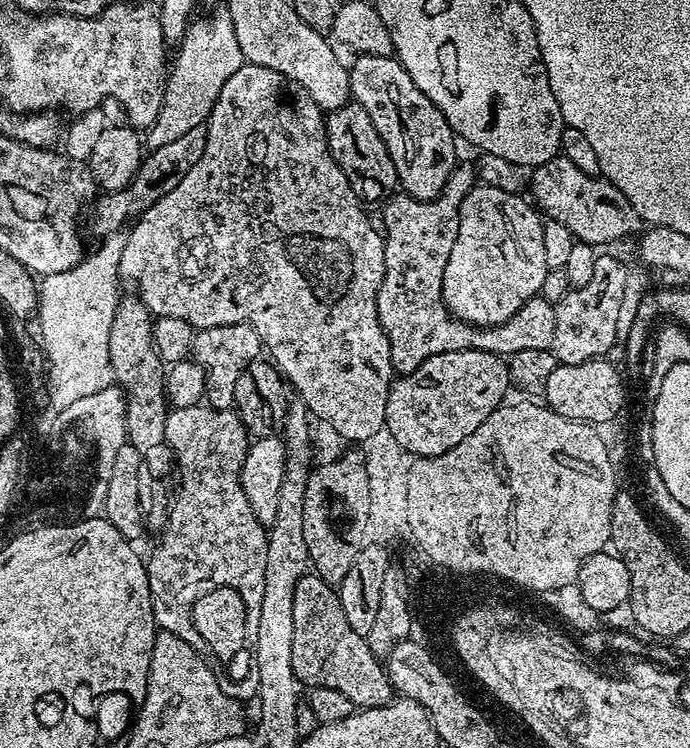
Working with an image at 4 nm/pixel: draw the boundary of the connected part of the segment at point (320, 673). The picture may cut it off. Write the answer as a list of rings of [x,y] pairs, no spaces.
[[[305,574],[294,589],[293,672],[301,685],[338,690],[360,710],[381,708],[394,699],[381,657],[375,656],[367,639],[354,634],[346,622],[339,591],[315,574]]]

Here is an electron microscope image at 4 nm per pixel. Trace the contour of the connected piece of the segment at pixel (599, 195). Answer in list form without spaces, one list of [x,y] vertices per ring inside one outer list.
[[[562,154],[531,169],[530,192],[531,188],[535,207],[547,219],[562,222],[562,226],[566,226],[566,230],[570,230],[570,234],[574,234],[581,244],[612,244],[623,236],[635,237],[643,233],[646,227],[638,210],[630,206],[626,194],[622,194],[618,186],[603,178],[582,174],[582,170],[578,170],[578,166],[574,166],[574,162]]]

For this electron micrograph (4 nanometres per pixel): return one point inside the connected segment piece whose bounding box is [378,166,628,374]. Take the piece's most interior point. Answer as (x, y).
(419, 235)

